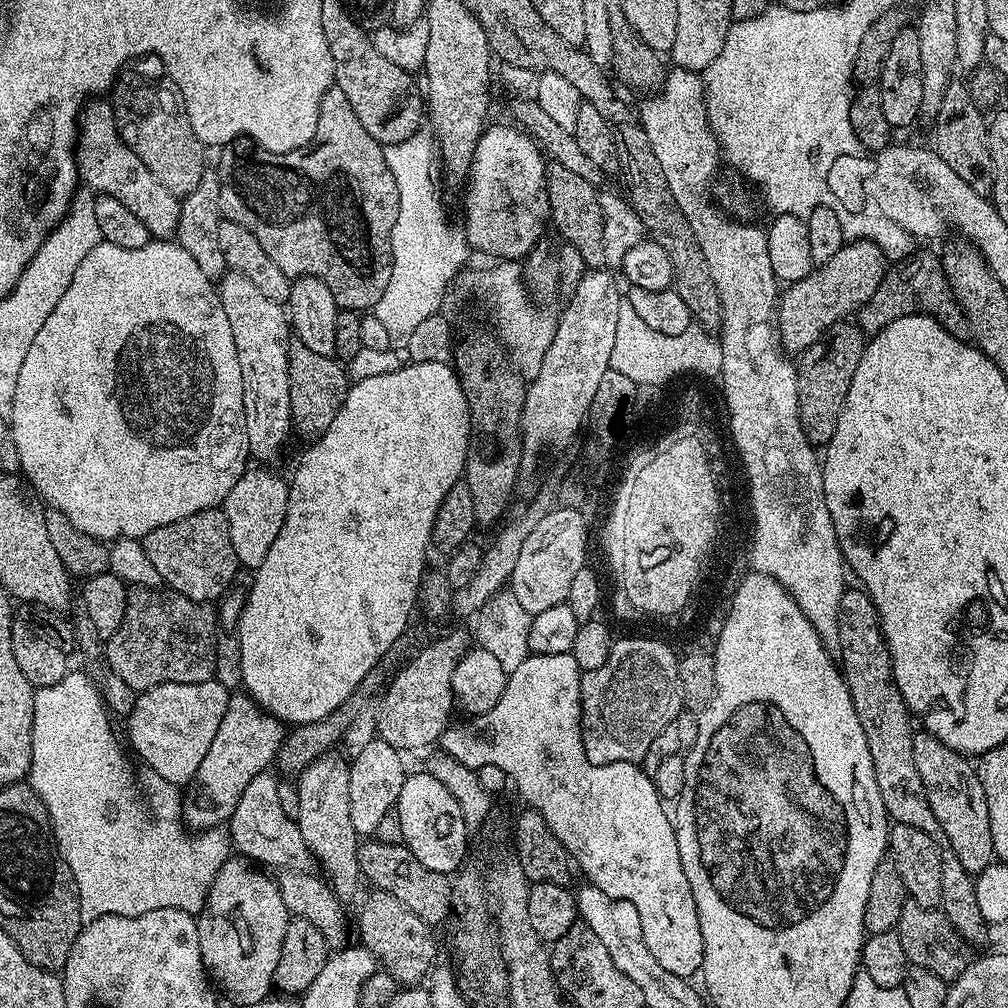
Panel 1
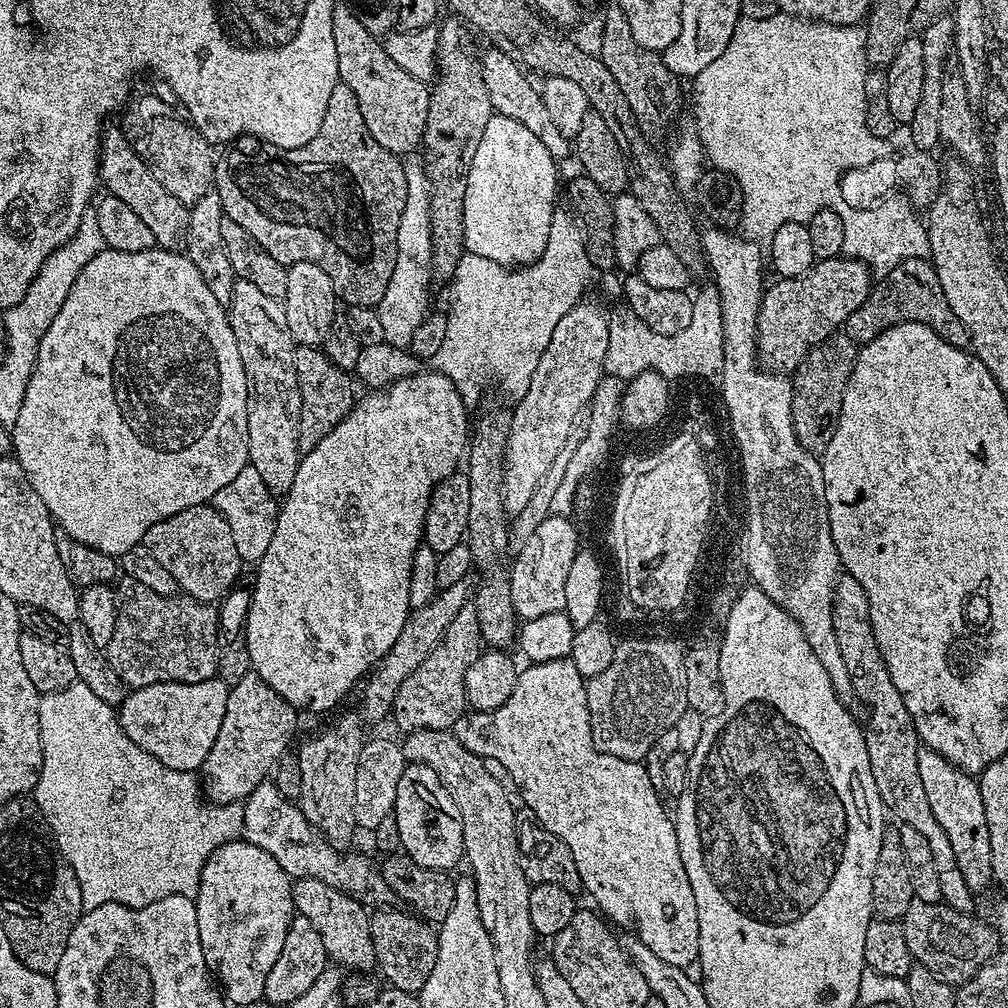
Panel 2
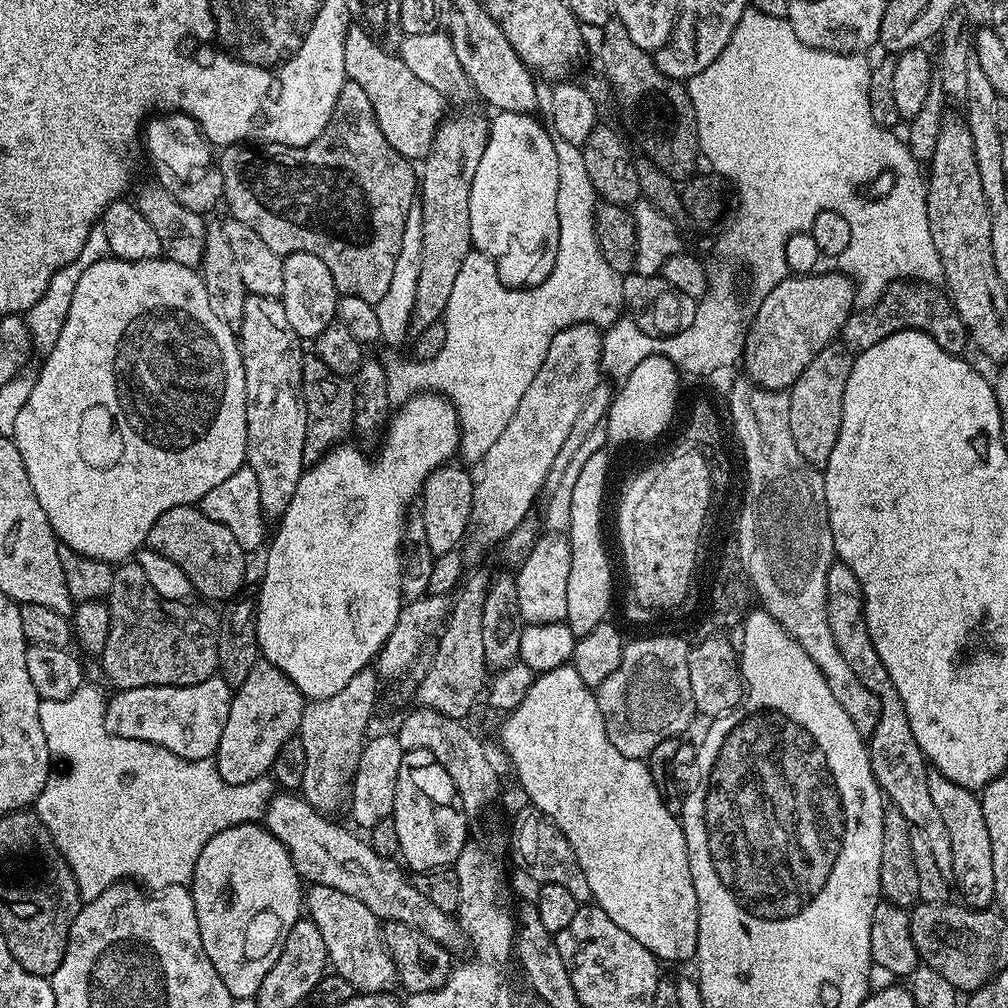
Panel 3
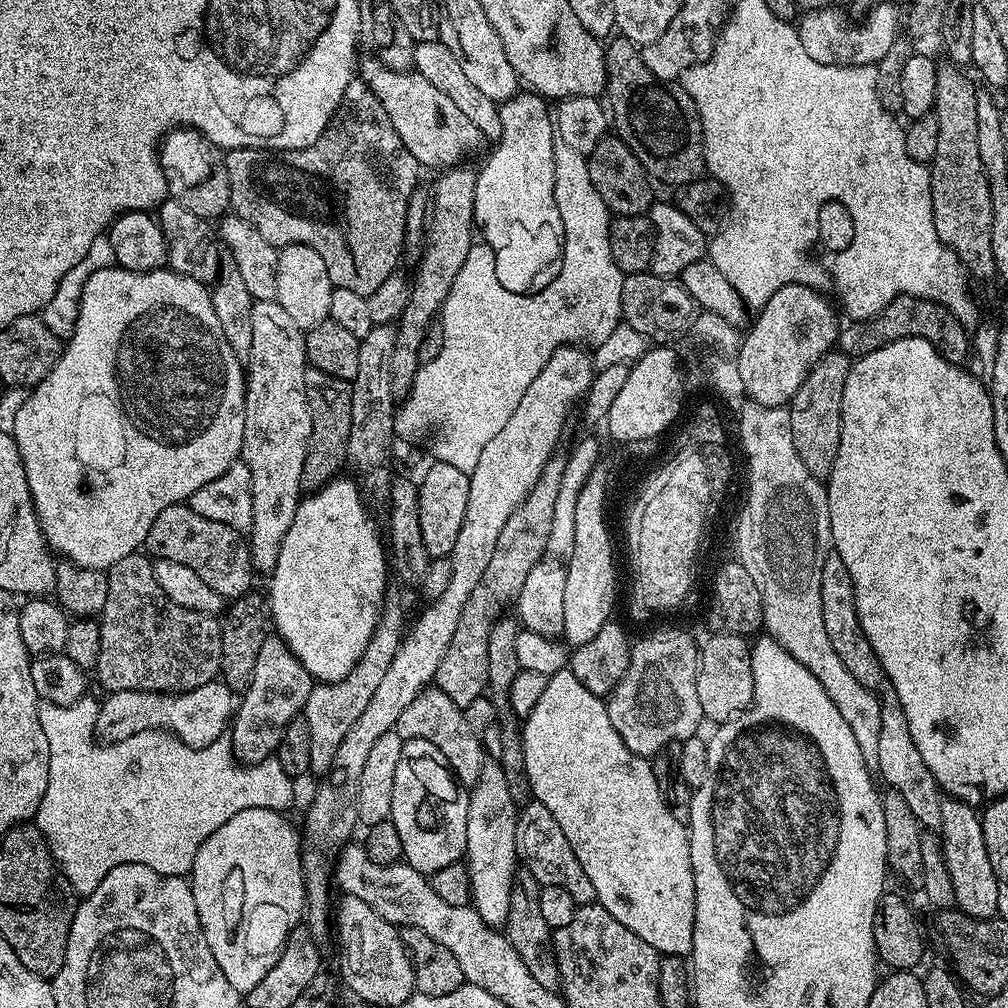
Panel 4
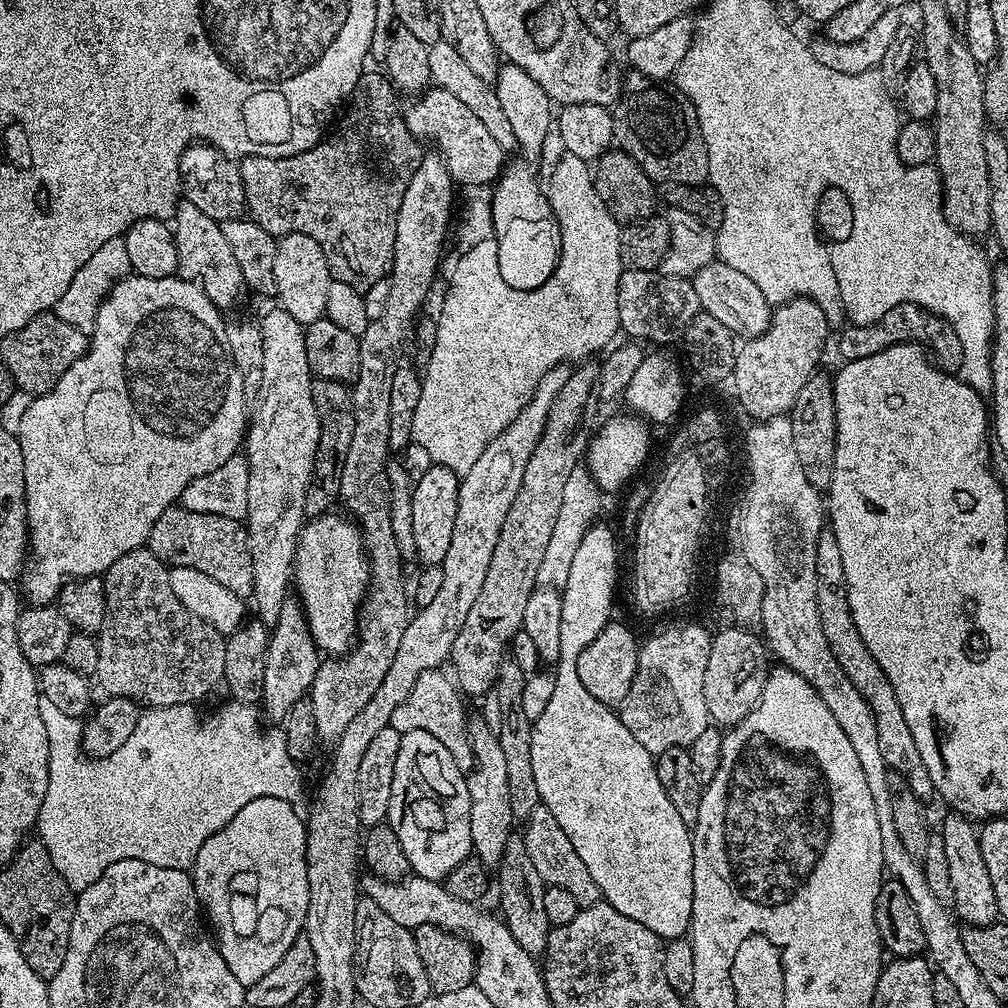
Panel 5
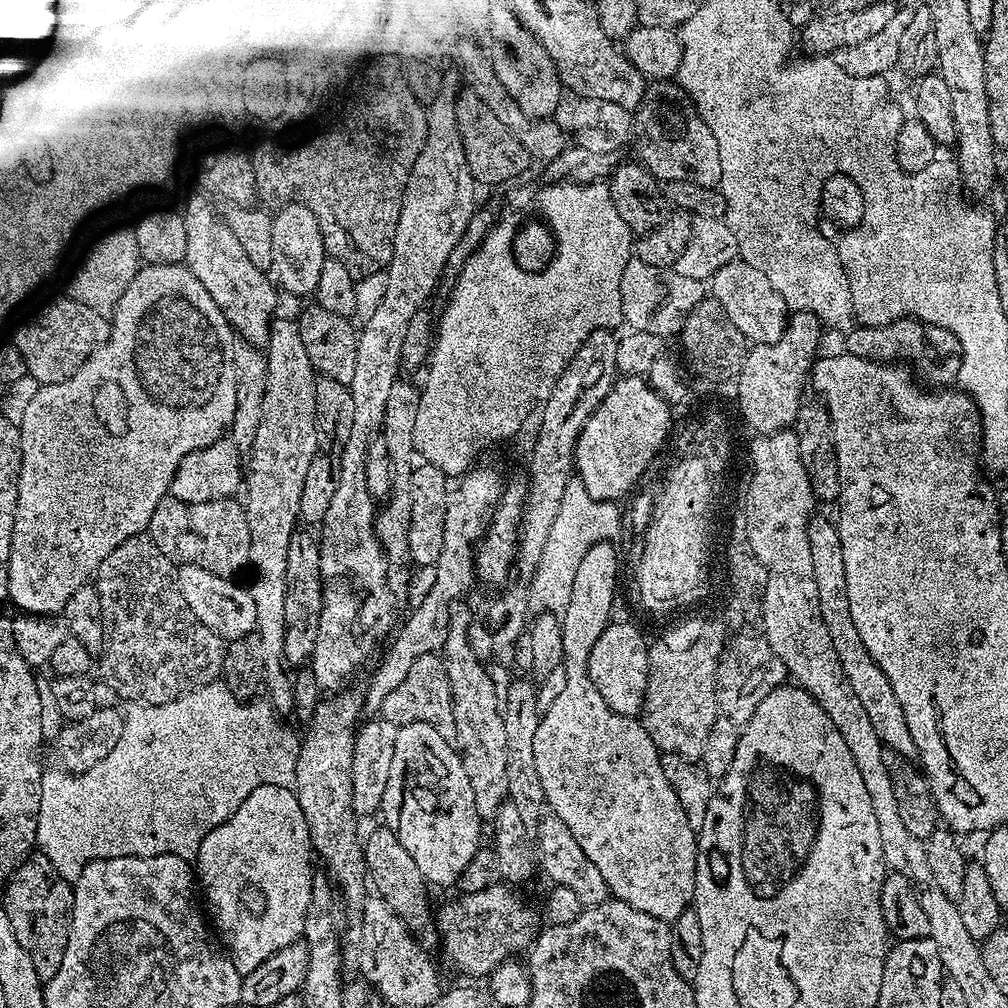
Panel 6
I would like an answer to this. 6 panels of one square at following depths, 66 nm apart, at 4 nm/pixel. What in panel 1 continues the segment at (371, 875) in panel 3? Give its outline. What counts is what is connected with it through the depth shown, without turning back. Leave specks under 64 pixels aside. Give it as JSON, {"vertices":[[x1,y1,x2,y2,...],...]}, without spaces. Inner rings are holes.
{"vertices":[[271,771,258,774,246,790,242,790,242,798,238,798,238,806,234,806,226,831,230,844,236,848,241,857,269,869,286,872,306,872,313,867,314,857,310,846,306,846,306,838,302,838,302,830,296,825,291,815,284,813,284,804,280,801,280,788,272,777]]}

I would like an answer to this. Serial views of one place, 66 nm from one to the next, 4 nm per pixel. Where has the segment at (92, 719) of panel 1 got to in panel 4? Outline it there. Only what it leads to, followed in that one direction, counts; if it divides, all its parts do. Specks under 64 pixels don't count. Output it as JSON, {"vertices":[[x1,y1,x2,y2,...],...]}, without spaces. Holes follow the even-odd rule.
{"vertices":[[40,705,42,730,50,746,50,774,34,823,77,897,94,894,98,882,102,882,106,874,125,866,149,868,163,876,187,877,194,866,198,846,202,846,222,822,230,822,238,810,288,810,296,796,287,770,276,758,243,765,233,756,231,743,224,738,216,740,209,748,195,749,186,746,171,732,139,732,116,744,99,746,86,753,80,764,72,764,72,714,72,706],[228,788,236,788,236,796,232,796]]}

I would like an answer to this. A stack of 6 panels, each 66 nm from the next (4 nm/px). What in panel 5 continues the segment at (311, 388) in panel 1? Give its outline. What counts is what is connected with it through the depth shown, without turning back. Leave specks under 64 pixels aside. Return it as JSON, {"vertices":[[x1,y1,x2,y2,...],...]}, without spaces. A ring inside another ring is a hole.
{"vertices":[[316,378,312,381,312,397,320,423,318,450,312,474,319,480,320,476,324,477,321,478,320,484,318,480,308,486,304,503,304,514,308,518,319,516,333,507,332,499,335,501,338,496,338,484,333,478,338,478,342,474,342,462,346,458,346,450,350,450,350,437,354,435,354,406,349,385],[328,476,332,476,332,480]]}

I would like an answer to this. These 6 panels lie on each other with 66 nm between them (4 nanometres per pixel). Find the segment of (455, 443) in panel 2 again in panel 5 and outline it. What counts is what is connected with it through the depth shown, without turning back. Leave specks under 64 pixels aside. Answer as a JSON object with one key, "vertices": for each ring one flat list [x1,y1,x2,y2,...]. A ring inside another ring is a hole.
{"vertices":[[329,510,319,516,313,516,305,523,300,530,300,538,296,542,296,557,294,559,294,592,298,597,301,606,304,607,304,616,308,620,308,629,312,635,312,641,316,644,317,649,324,654,338,654,344,645,351,645,354,640,354,635,357,633,358,613,360,611,360,602,364,598,366,587,370,579,370,565,368,557,364,550,364,540,360,537,359,529,353,524,347,515,335,516,335,511]]}

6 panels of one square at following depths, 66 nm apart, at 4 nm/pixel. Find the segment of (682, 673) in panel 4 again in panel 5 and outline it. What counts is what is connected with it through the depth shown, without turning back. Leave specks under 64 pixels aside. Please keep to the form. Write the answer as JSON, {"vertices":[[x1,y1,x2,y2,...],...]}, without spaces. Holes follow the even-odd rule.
{"vertices":[[684,628,684,632,668,632,668,636,653,640,648,648,639,651,636,676,618,712,621,722,650,753,659,754,670,746,688,748,710,726,706,694,700,694,700,675,703,675,705,657,710,654,707,637,700,628]]}

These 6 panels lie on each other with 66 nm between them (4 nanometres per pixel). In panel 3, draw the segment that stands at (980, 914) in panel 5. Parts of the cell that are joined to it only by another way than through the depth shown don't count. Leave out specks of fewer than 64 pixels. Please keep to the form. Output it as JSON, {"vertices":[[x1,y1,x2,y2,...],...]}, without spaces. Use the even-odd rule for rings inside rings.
{"vertices":[[929,771,930,799,934,802,946,831,950,834,950,854,954,854,954,870,951,879,954,888,960,891,959,899,970,908,985,910,993,907,994,894,994,850,990,850,990,830,986,830,986,818,982,818,980,797,958,782,950,782,941,772]]}

